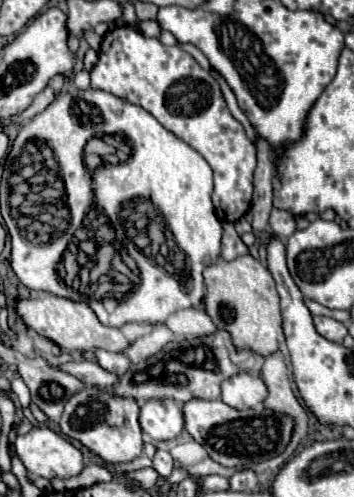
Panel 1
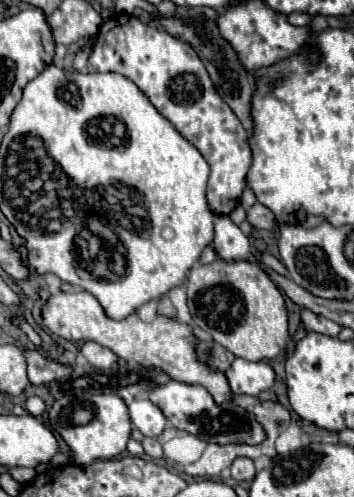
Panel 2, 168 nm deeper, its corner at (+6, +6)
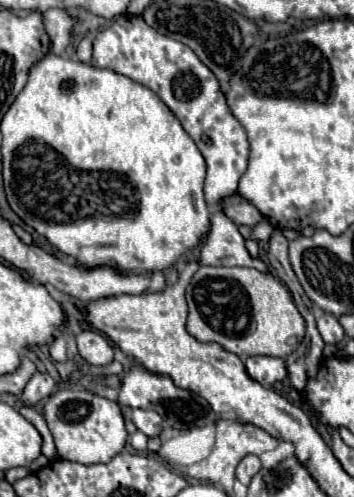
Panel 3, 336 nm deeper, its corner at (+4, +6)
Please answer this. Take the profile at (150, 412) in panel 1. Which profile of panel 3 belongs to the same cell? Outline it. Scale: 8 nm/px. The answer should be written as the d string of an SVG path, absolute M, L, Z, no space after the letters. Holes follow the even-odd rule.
M134 409L132 411L132 421L138 427L138 431L142 431L148 437L156 437L162 431L162 417L154 411L146 411L146 409Z

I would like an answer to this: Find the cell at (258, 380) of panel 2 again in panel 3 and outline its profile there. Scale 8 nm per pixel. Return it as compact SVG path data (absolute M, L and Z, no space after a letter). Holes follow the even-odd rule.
M258 355L258 357L248 357L244 363L246 363L246 371L250 377L254 377L256 381L270 385L270 387L288 377L286 361L280 357Z

